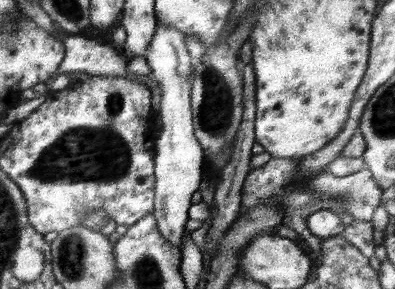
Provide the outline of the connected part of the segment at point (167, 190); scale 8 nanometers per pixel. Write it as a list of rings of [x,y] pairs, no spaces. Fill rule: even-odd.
[[[156,20],[156,30],[150,45],[146,48],[144,59],[150,67],[152,73],[150,76],[156,79],[159,87],[162,89],[161,95],[161,120],[163,126],[160,128],[160,135],[155,143],[155,211],[152,213],[157,221],[158,231],[163,235],[166,243],[175,245],[181,249],[182,236],[186,232],[186,221],[189,219],[189,209],[192,205],[190,202],[192,194],[199,189],[201,184],[206,155],[203,152],[202,146],[196,140],[193,129],[193,111],[191,106],[191,82],[190,75],[192,73],[192,62],[188,50],[185,46],[185,34],[176,30],[172,26],[164,26]]]

